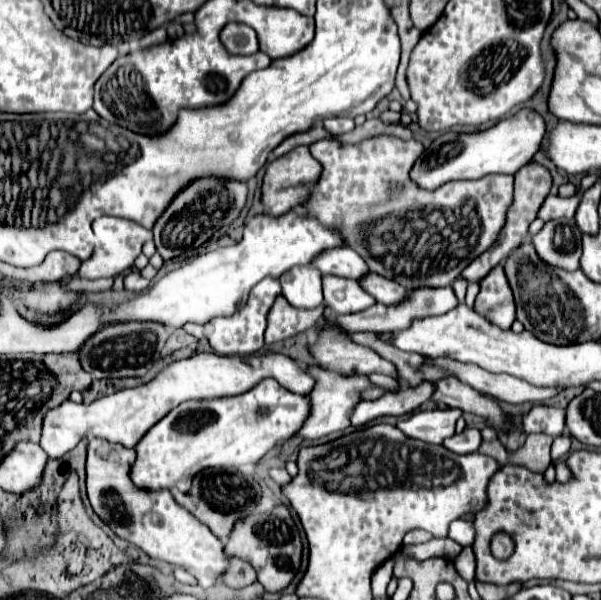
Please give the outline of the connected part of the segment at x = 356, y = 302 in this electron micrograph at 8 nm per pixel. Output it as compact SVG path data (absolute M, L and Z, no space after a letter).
M324 276L324 302L330 306L336 314L352 314L352 312L362 312L376 304L368 292L356 280L348 278L338 278L338 276Z

